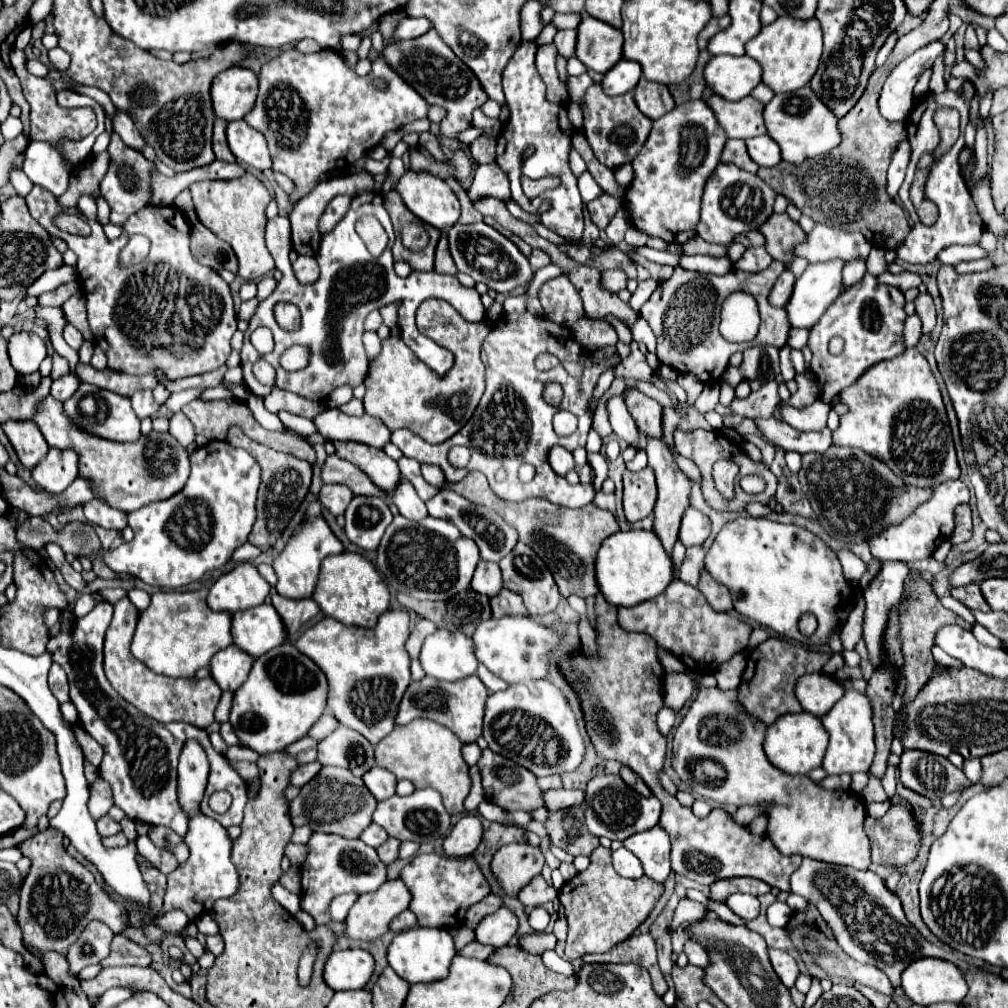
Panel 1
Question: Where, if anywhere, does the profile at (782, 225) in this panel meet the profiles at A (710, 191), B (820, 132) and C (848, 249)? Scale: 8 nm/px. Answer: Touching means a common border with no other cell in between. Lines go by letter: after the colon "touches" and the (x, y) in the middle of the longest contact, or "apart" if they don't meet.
A: touches (765, 221)
B: apart
C: touches (799, 244)

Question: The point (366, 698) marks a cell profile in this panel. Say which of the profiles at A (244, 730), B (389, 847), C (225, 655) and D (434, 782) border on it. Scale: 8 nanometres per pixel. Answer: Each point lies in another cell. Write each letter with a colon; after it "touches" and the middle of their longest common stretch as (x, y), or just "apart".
A: touches (319, 667)
B: apart
C: apart
D: touches (385, 736)

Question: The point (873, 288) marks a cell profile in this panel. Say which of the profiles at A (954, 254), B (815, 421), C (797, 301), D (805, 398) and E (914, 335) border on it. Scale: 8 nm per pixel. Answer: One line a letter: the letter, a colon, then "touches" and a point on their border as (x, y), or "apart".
A: apart
B: touches (824, 402)
C: touches (827, 308)
D: touches (817, 387)
E: touches (902, 333)

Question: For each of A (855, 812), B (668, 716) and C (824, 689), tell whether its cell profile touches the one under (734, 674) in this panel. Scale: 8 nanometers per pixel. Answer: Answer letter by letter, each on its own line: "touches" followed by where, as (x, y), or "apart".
A: touches (726, 689)
B: apart
C: apart

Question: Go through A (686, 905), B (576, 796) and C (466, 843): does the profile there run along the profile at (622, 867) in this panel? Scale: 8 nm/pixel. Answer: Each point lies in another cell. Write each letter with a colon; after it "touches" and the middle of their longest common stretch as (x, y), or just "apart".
A: apart
B: apart
C: apart

